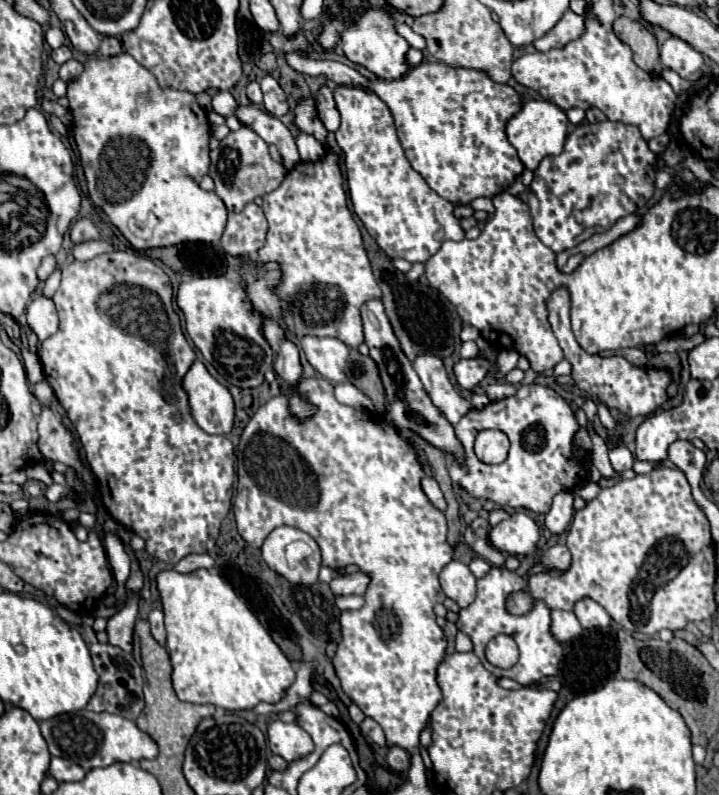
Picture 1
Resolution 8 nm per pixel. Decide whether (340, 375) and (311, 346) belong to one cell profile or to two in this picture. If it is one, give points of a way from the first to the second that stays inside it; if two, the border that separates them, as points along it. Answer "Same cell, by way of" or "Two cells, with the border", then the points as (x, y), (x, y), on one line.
Same cell, by way of (311, 354)

